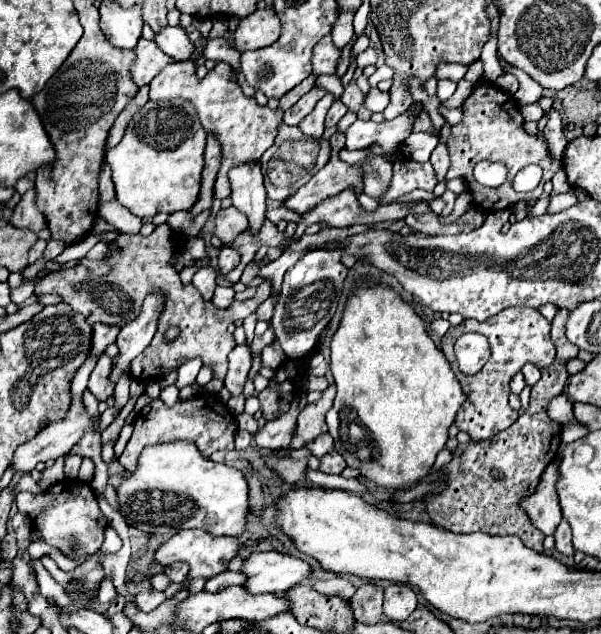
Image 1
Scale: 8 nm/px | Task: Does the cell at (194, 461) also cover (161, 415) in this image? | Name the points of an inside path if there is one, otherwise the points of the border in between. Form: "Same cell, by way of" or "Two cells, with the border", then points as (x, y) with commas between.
Two cells, with the border (140, 454), (150, 445), (187, 439), (196, 443), (197, 448), (200, 450), (200, 453), (204, 454), (204, 457), (209, 457)

